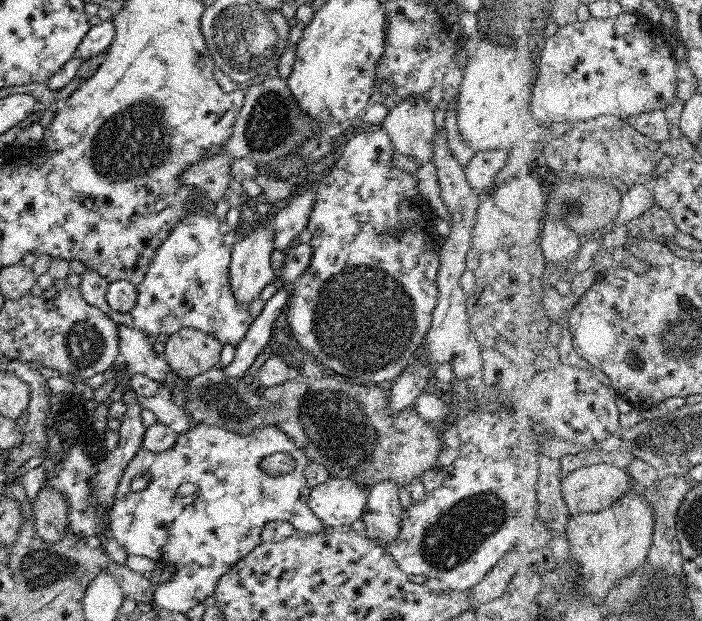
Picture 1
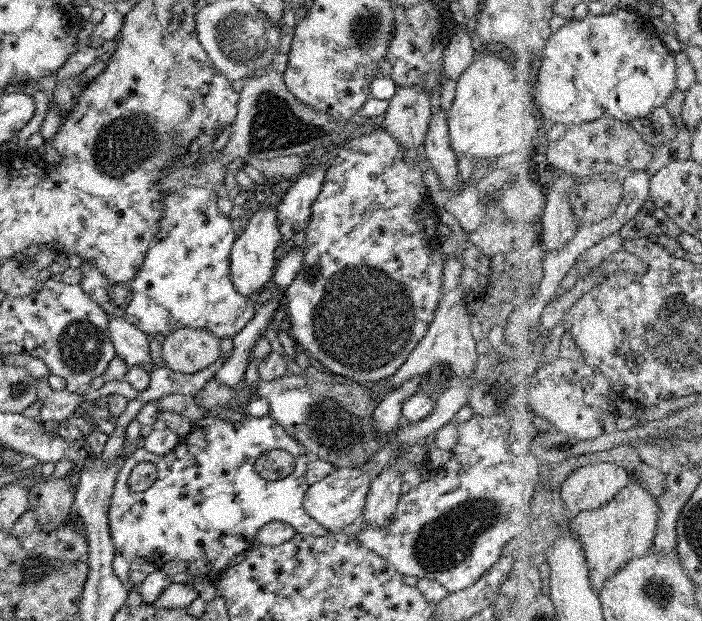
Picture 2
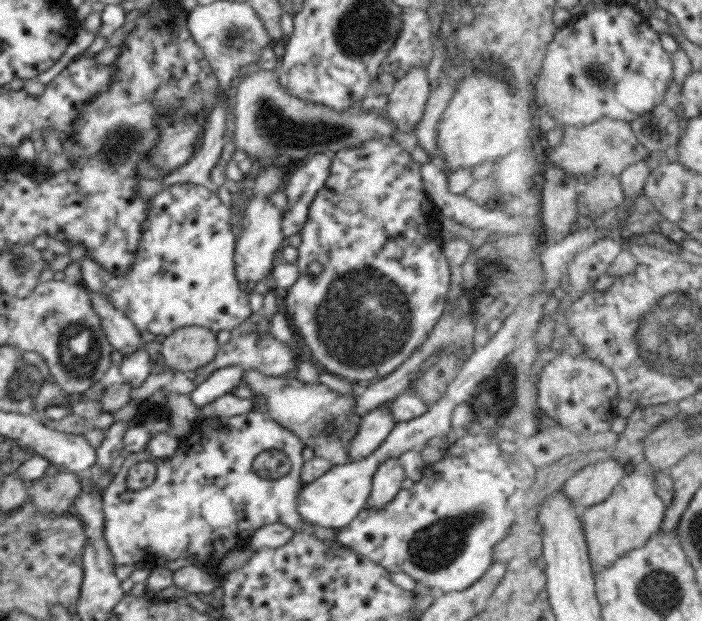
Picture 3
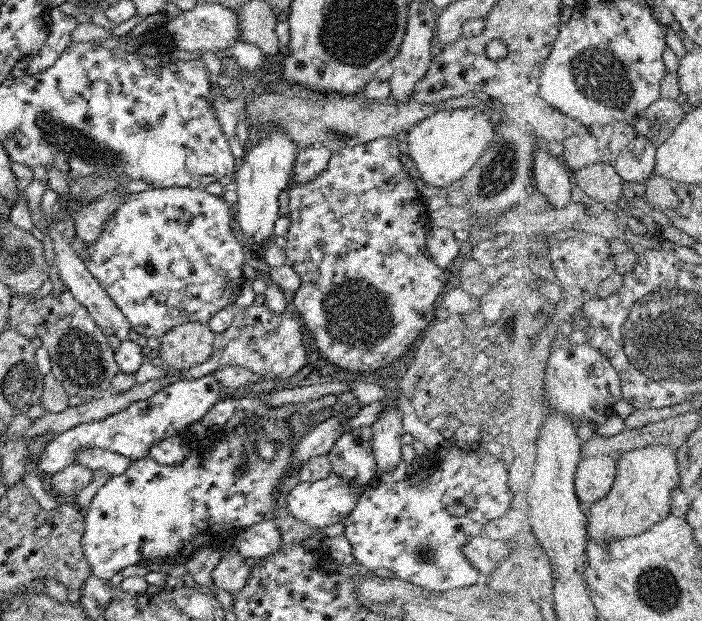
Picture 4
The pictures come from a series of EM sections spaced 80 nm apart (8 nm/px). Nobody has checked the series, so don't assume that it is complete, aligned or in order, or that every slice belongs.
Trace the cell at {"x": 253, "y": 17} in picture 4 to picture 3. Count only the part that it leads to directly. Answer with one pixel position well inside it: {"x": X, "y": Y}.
{"x": 267, "y": 7}

